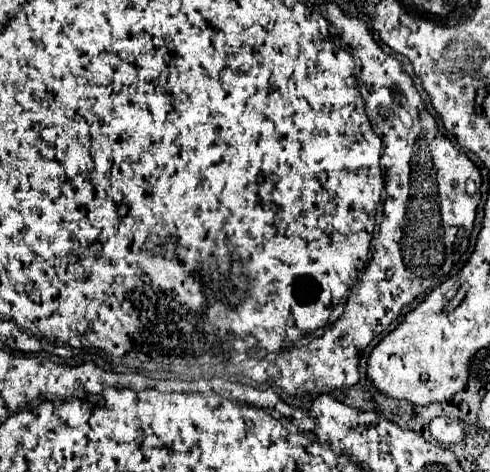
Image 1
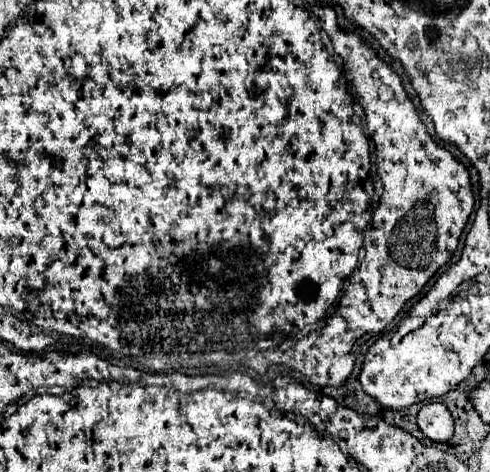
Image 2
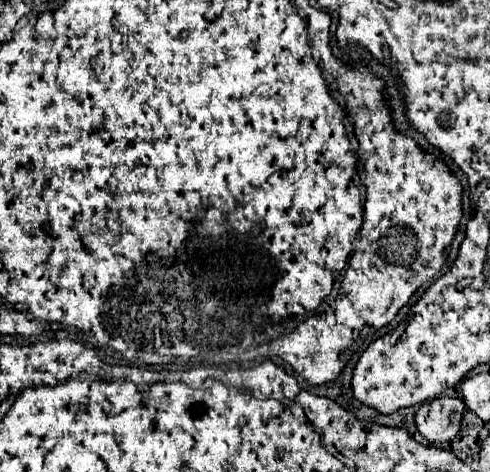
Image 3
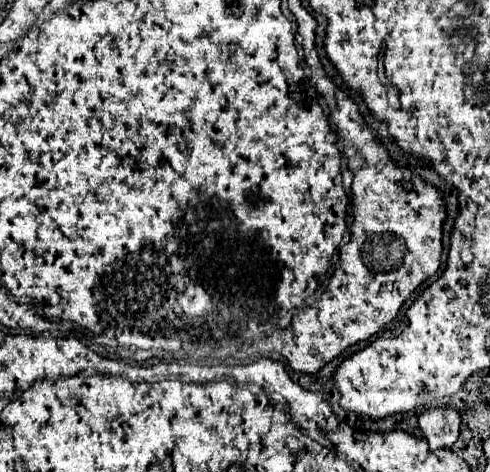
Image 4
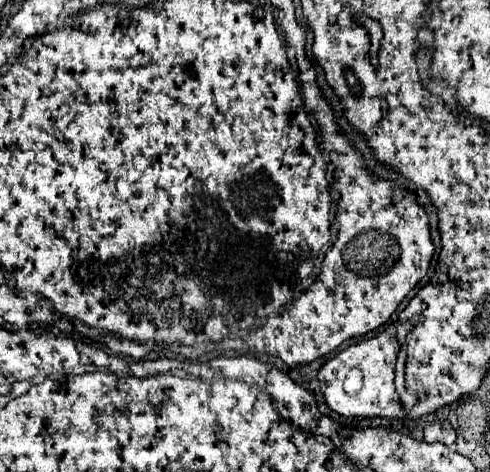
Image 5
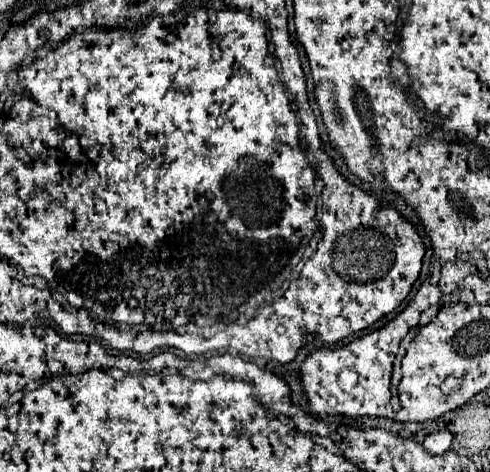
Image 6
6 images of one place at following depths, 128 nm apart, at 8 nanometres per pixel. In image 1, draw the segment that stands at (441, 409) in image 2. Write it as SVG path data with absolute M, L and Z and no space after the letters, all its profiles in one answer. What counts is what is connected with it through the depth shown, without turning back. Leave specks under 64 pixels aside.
M438 416L430 420L428 428L430 428L432 438L444 446L458 442L464 436L464 424L460 420L450 420L446 416Z

